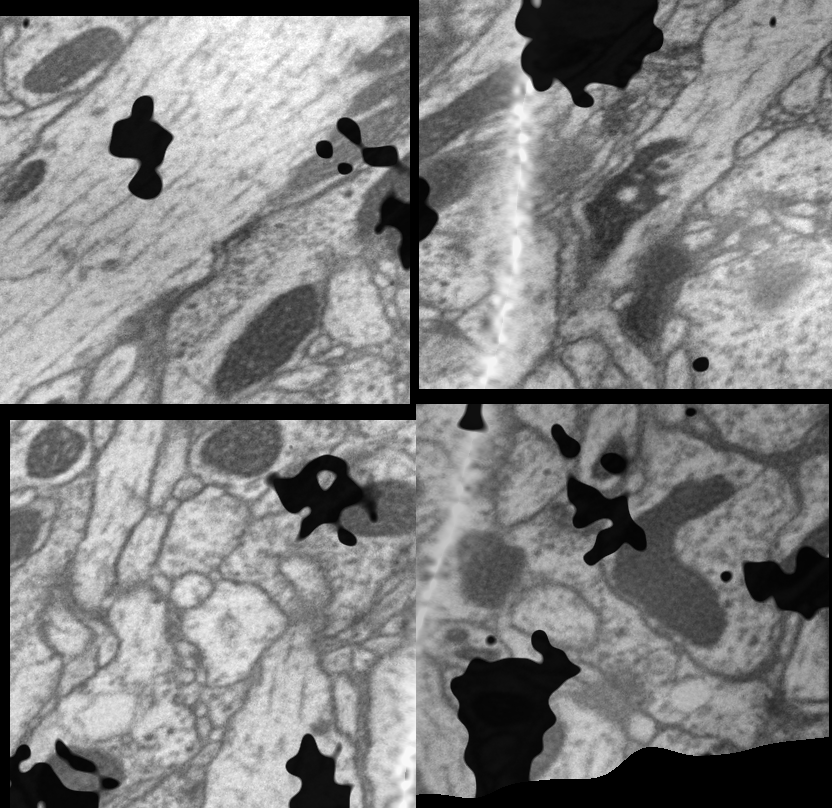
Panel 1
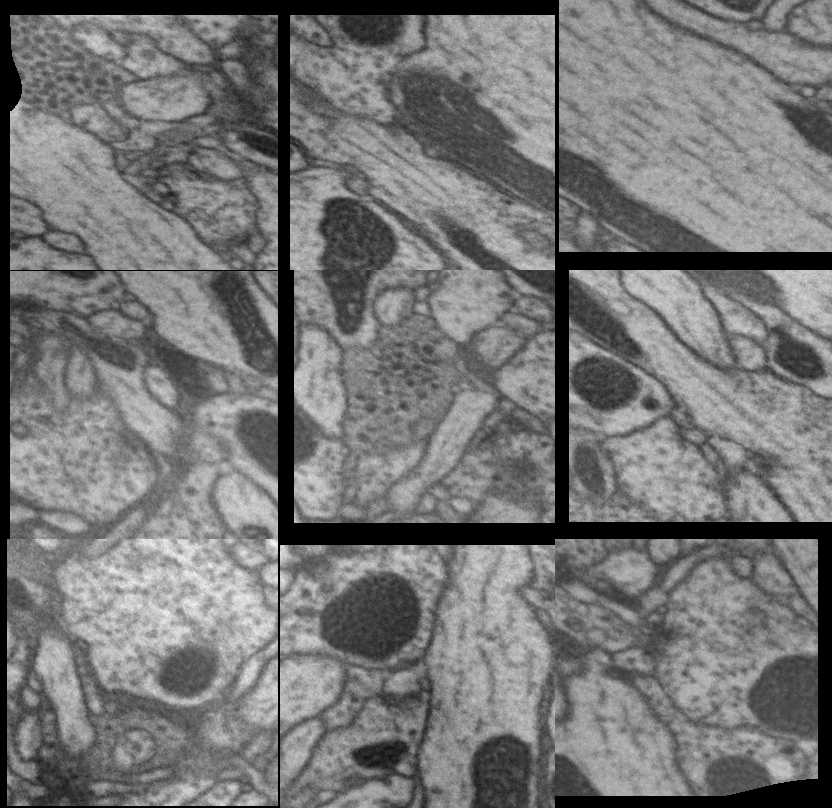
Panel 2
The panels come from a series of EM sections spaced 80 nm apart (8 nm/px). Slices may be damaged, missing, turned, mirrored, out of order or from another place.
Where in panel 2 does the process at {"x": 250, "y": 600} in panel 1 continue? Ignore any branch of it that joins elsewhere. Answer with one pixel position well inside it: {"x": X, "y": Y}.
{"x": 624, "y": 575}

